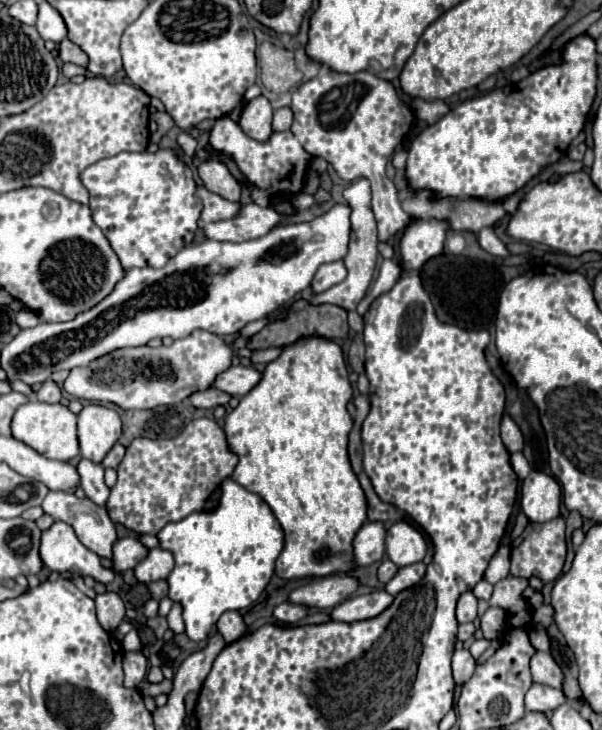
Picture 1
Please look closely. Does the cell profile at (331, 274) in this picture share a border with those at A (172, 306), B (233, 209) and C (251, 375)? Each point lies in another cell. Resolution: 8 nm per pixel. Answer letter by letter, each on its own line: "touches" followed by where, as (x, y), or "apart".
A: touches (318, 268)
B: apart
C: apart

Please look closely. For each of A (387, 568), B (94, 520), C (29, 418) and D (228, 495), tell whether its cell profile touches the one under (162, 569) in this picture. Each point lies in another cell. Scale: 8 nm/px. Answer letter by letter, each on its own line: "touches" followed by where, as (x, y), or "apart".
A: apart
B: apart
C: apart
D: touches (172, 557)

